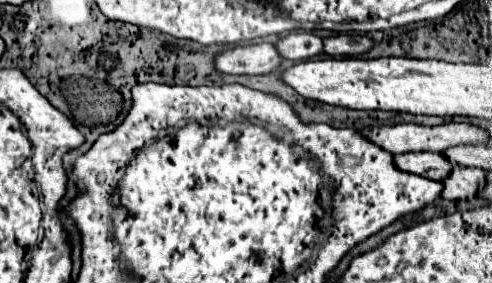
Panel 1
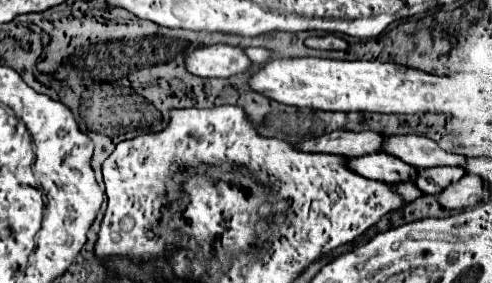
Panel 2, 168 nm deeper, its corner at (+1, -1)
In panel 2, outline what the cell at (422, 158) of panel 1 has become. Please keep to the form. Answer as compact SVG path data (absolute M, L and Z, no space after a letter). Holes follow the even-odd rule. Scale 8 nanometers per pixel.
M371 153L349 159L349 169L353 169L353 173L361 177L369 177L373 181L385 181L385 183L413 181L413 175L417 171L415 167L387 153Z

